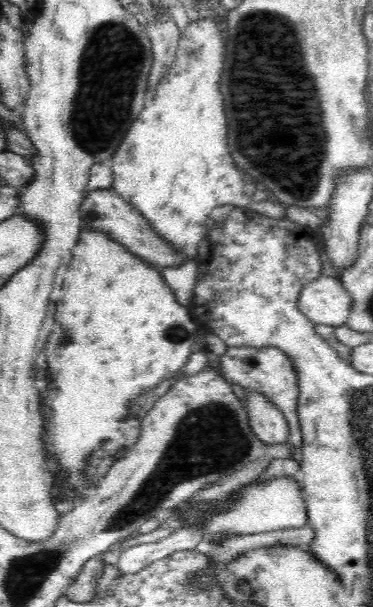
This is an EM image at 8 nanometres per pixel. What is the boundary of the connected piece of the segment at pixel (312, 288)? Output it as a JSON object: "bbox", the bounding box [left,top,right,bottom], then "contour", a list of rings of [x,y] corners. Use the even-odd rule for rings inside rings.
{"bbox":[297,275,352,325],"contour":[[[319,275],[302,288],[297,306],[315,324],[344,325],[352,307],[352,294],[338,277]]]}

